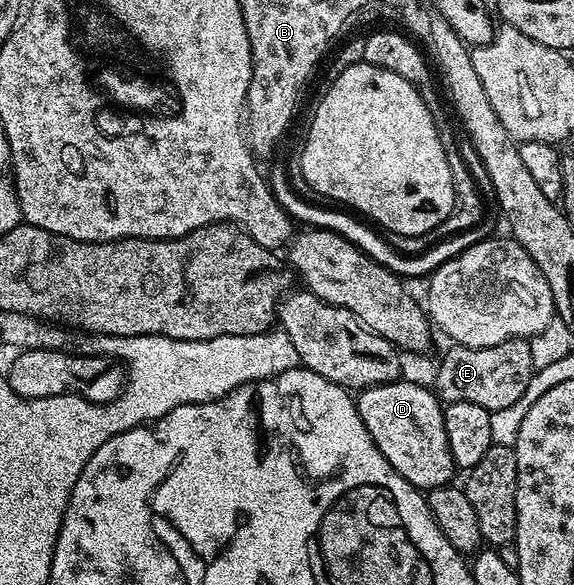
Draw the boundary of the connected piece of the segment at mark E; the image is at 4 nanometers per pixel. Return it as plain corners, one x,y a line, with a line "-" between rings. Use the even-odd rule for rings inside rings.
507,340
498,342
498,346
485,348
467,348
458,344
449,349
436,368
434,383
435,391
444,404
474,402
492,413
494,410
502,410
502,406
518,402
526,386
530,386
534,367
528,340

